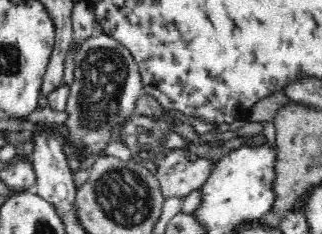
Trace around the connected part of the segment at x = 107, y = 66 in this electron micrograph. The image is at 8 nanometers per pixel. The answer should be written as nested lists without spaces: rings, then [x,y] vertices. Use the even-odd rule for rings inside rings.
[[[109,35],[89,37],[75,57],[75,81],[71,87],[71,95],[67,101],[67,129],[69,139],[87,147],[89,157],[83,163],[81,171],[73,173],[75,185],[81,187],[89,181],[87,165],[101,157],[101,153],[113,141],[113,129],[123,127],[135,115],[135,103],[141,95],[145,95],[143,79],[139,75],[139,63],[135,61],[133,53],[129,53],[121,43],[117,43]]]

